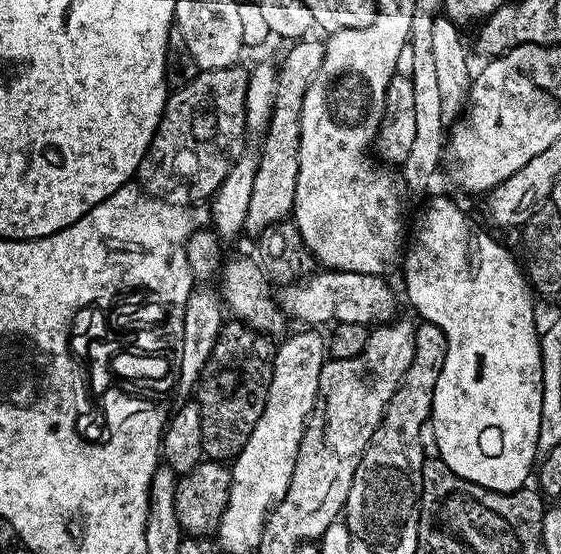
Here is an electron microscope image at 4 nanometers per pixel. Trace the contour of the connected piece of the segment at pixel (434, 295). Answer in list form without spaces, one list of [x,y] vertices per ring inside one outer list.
[[[438,195],[430,203],[430,208],[423,213],[422,216],[418,219],[418,224],[414,227],[414,244],[409,244],[408,250],[404,255],[404,263],[406,259],[406,299],[408,302],[414,306],[414,311],[419,316],[419,320],[431,323],[436,325],[444,333],[446,338],[446,356],[444,357],[444,369],[440,369],[440,378],[436,380],[436,393],[432,397],[432,409],[430,410],[429,422],[435,427],[435,437],[436,445],[438,446],[438,456],[437,458],[444,461],[444,465],[448,465],[448,469],[452,469],[452,473],[456,473],[460,477],[465,479],[471,479],[476,485],[480,485],[484,489],[489,491],[520,491],[527,486],[526,478],[531,478],[532,472],[536,467],[536,456],[538,455],[538,434],[540,433],[540,409],[542,408],[542,341],[540,338],[540,326],[534,320],[534,302],[536,302],[536,296],[531,288],[530,281],[526,277],[526,273],[523,267],[523,264],[519,262],[516,258],[515,252],[514,255],[505,247],[502,243],[497,243],[492,236],[489,235],[486,231],[481,231],[456,204],[453,203],[450,199],[445,199],[444,196]]]

